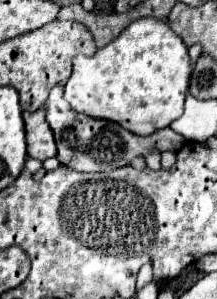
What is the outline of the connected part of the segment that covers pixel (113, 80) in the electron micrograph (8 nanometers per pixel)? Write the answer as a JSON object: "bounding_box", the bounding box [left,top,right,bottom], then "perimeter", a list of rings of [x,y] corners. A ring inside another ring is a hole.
{"bounding_box":[64,18,190,136],"perimeter":[[[138,18],[94,56],[76,56],[64,98],[76,112],[118,122],[126,130],[148,136],[170,126],[182,110],[190,84],[190,58],[182,38],[166,20]]]}

